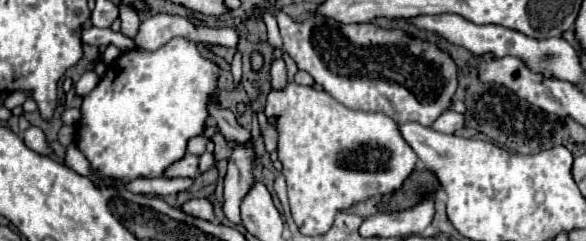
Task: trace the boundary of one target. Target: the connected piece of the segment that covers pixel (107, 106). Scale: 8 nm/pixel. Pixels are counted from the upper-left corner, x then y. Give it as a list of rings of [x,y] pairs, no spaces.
[[[181,36],[171,38],[153,52],[141,48],[127,50],[107,68],[99,84],[83,98],[81,120],[77,122],[77,148],[87,156],[93,172],[115,178],[113,186],[121,186],[135,178],[161,178],[173,162],[185,156],[187,142],[205,132],[209,118],[207,106],[217,92],[221,68],[201,56],[195,42]]]

